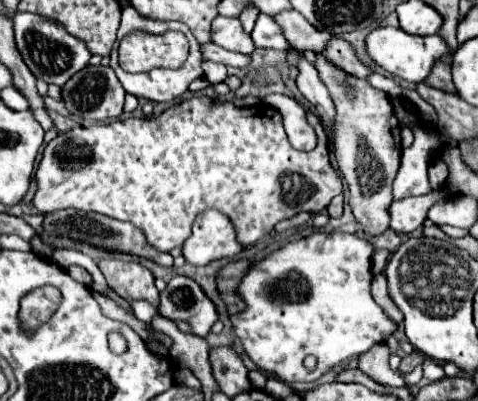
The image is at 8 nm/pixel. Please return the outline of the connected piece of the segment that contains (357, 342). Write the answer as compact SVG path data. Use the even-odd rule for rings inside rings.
M316 231L304 239L292 241L278 251L266 255L262 261L250 263L246 275L238 283L238 297L244 301L244 309L230 317L238 339L246 355L266 373L278 375L286 383L316 381L326 371L342 365L344 361L366 353L372 345L384 343L396 325L382 313L370 295L372 283L372 257L374 247L356 235L332 231ZM314 355L318 365L314 371L304 367L304 357Z

